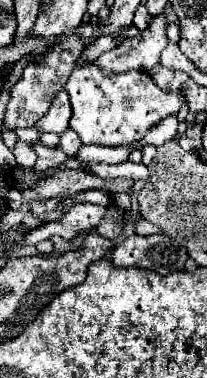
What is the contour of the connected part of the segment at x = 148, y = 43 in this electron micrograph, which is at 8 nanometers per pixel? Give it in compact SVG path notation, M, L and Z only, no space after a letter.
M153 17L149 29L141 37L125 39L119 47L99 55L95 65L105 75L117 75L125 71L151 71L159 63L159 55L167 45L167 21L165 17Z

